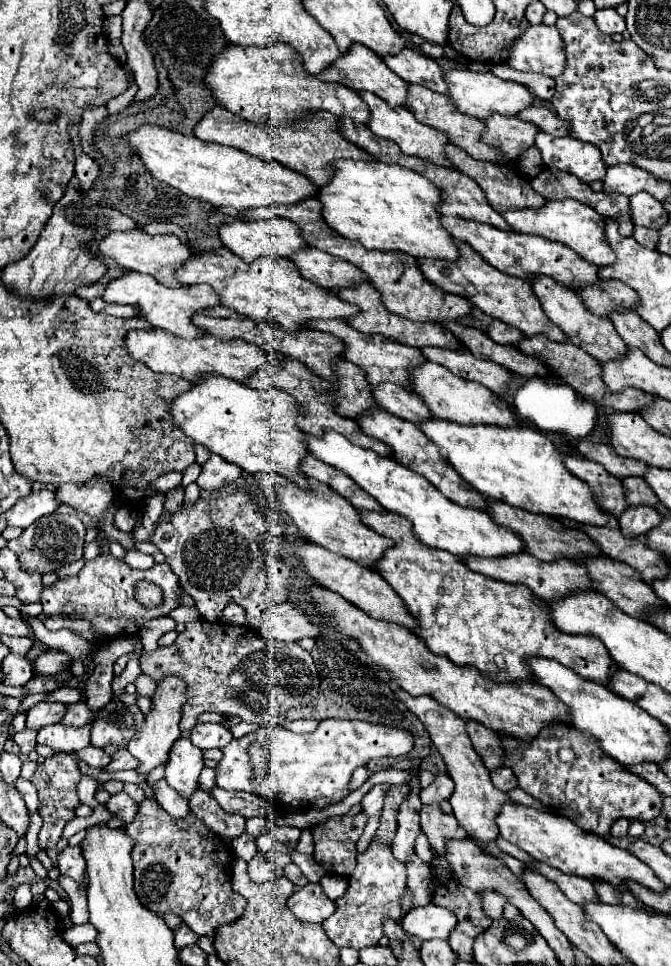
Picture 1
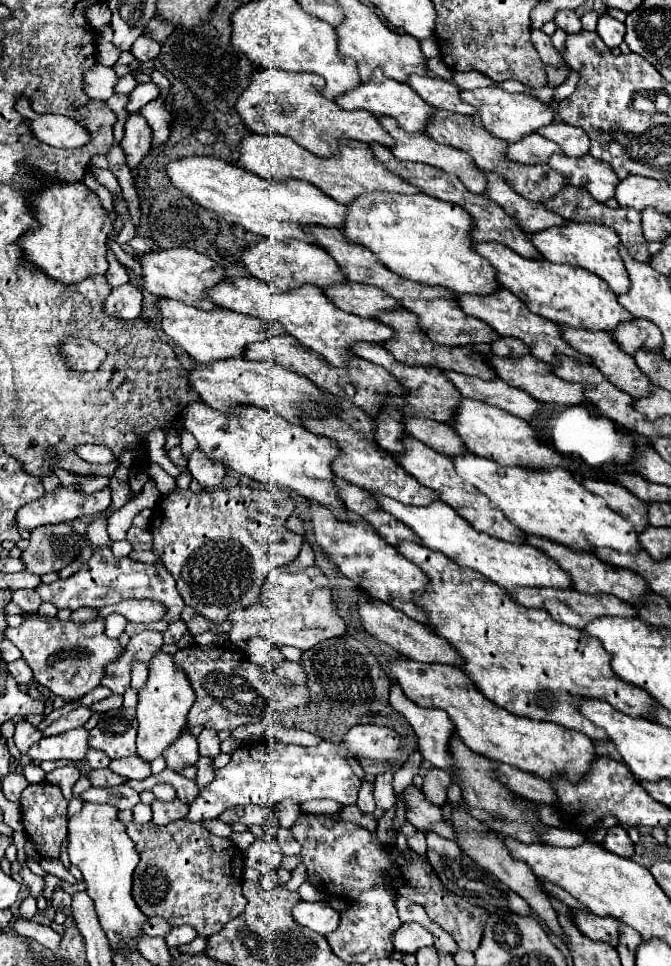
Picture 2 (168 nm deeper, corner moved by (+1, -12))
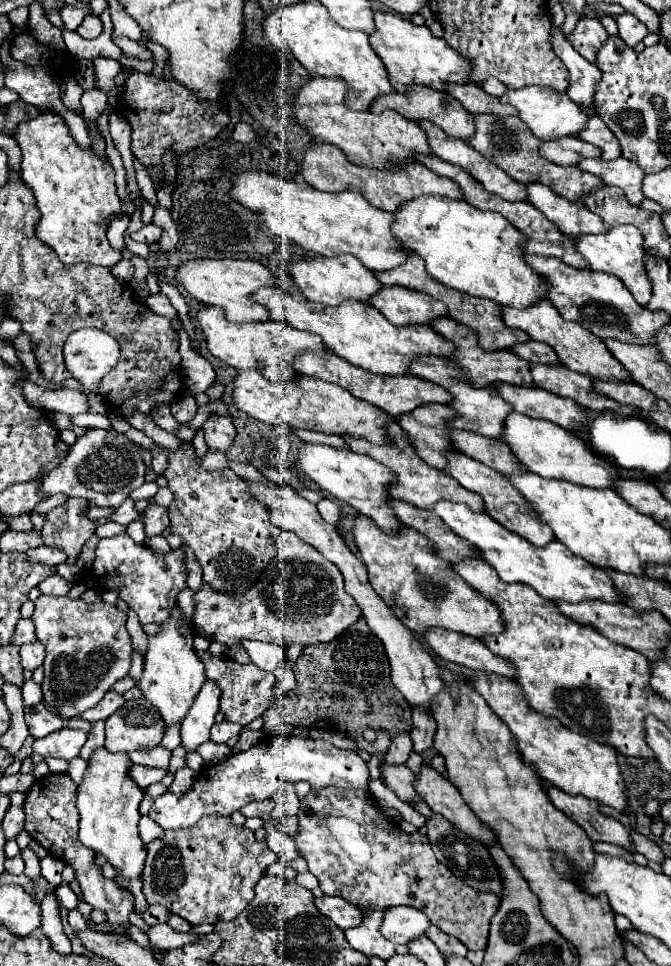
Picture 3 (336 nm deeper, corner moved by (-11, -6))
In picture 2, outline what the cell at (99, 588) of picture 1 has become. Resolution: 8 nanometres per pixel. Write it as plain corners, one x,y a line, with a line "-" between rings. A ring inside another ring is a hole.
110,548
94,550
92,558
70,578
56,580
52,584
40,584
36,590
42,598
42,602
50,602
58,610
66,608
70,612
74,612
78,608
84,608
84,606
92,608
92,610
100,610
102,606
112,606
112,604
116,604
124,598
156,598
158,602
166,602
168,614
160,622
156,622
156,624
128,622
126,630
124,630
128,636
136,636
144,630
164,632
168,628
168,624
180,620
180,614
184,610
184,600
180,598
180,594
176,590
176,582
174,582
172,574
162,564
142,564
142,562
136,562
136,560
130,560
130,558
116,558
110,552

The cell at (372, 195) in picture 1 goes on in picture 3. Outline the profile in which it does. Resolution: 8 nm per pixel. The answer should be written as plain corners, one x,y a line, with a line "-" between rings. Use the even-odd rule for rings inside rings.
420,196
396,212
392,232
402,244
422,256
428,274
448,288
490,298
510,308
538,304
548,294
546,280
524,260
524,250
520,248
524,236
498,212
484,212
466,202
442,196

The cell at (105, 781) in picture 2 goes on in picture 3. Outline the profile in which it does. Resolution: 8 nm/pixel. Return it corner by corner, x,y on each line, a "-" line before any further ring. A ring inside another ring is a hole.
132,766
130,770
130,776
132,780
140,786
140,788
146,788
150,784
156,784
160,782
164,776
168,774
168,770
158,770
158,768
148,768
148,766

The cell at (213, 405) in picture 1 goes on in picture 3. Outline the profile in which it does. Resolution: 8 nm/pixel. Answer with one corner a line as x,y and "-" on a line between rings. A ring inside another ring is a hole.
304,444
298,466
324,492
328,492
336,500
350,504
360,514
372,518
384,532
396,534
402,528
396,516
392,516
392,508
388,508
388,500
392,500
388,496
388,484
392,484
392,472
388,472
384,464
378,464
370,456
356,454
350,450
336,450
336,448
322,446
322,444

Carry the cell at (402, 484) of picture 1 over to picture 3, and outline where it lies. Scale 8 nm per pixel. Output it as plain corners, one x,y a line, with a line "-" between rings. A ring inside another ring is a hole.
438,502
434,506
434,514
438,514
452,532
456,532
460,538
472,542
480,548
482,558
498,572
502,582
520,582
532,586
542,598
554,600
554,602
582,602
582,600
604,600
604,602
624,602
626,592
618,590
610,576
602,570
586,562
582,556
576,556
572,550
568,550
560,542
552,542
546,548
538,548
530,544
528,540
520,538
518,534
510,532
502,524
498,524
488,514
476,514
466,504
454,504
454,502

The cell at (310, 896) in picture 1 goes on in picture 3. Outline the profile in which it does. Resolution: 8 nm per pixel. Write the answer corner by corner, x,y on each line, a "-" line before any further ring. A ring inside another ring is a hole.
338,896
314,898
314,904
324,916
328,916
342,930
358,926
362,922
362,918
364,918
364,914
354,904
348,904
346,900
338,898

